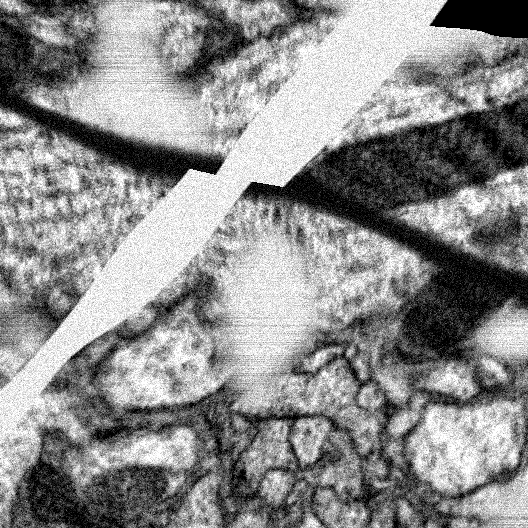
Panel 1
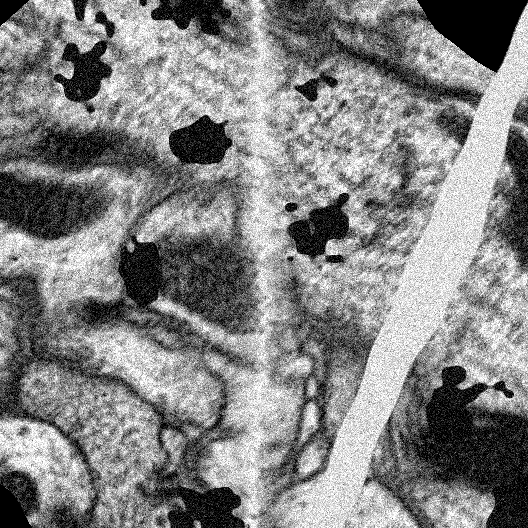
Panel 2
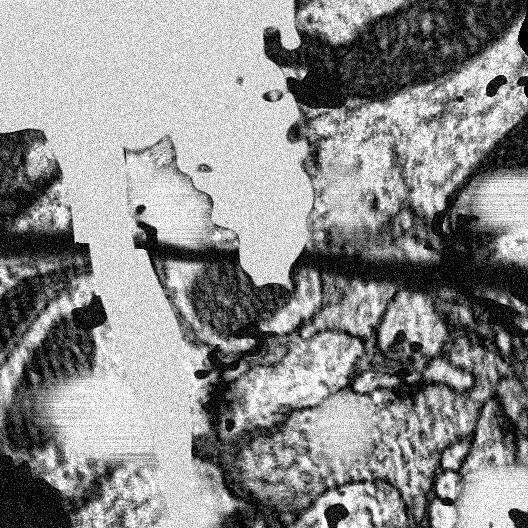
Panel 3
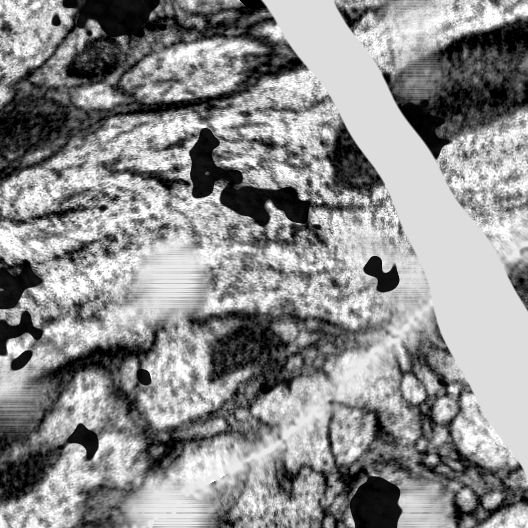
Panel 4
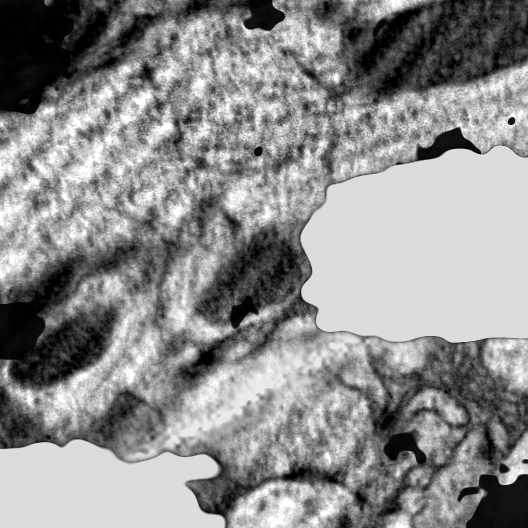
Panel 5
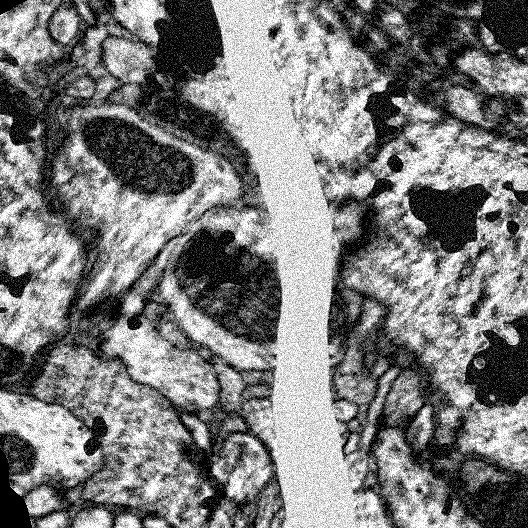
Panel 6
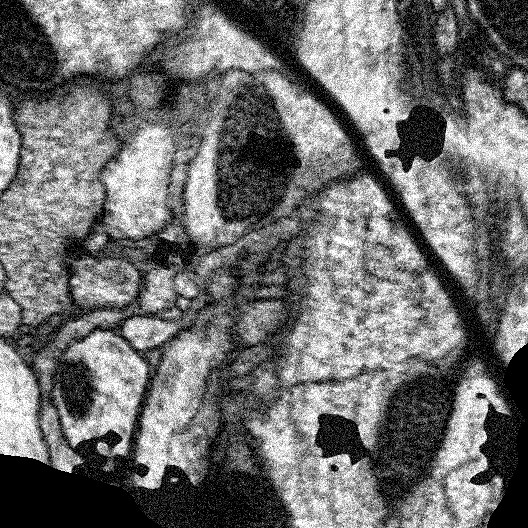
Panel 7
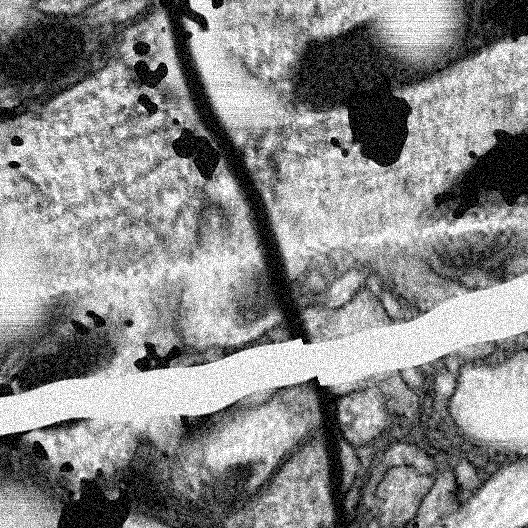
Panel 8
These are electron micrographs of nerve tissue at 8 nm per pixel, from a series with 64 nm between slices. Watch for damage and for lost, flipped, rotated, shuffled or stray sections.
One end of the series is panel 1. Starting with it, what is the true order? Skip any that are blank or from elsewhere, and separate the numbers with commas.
1, 4, 8, 5, 2, 3, 6, 7

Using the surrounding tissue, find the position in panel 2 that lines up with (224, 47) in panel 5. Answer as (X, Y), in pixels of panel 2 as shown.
(357, 111)

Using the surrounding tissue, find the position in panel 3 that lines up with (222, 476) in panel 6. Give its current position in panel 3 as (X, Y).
(423, 362)

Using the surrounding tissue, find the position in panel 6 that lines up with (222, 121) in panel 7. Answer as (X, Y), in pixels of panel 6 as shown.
(178, 280)

